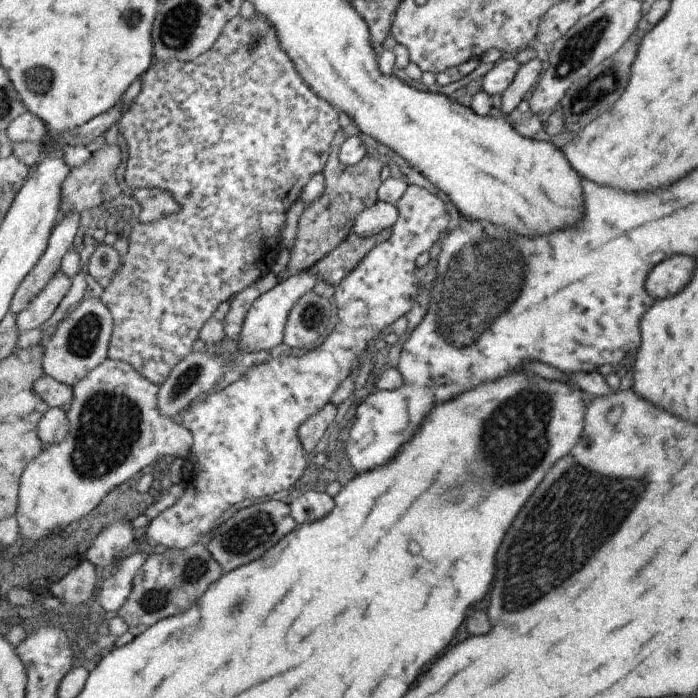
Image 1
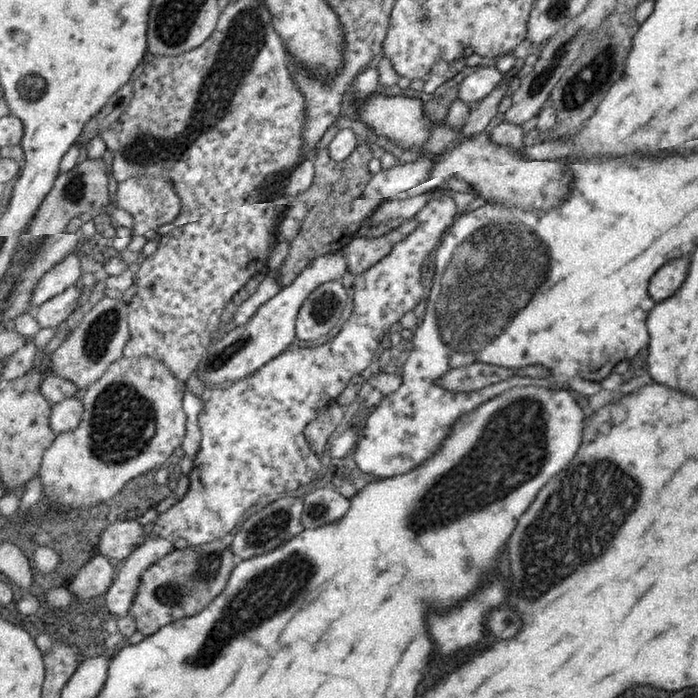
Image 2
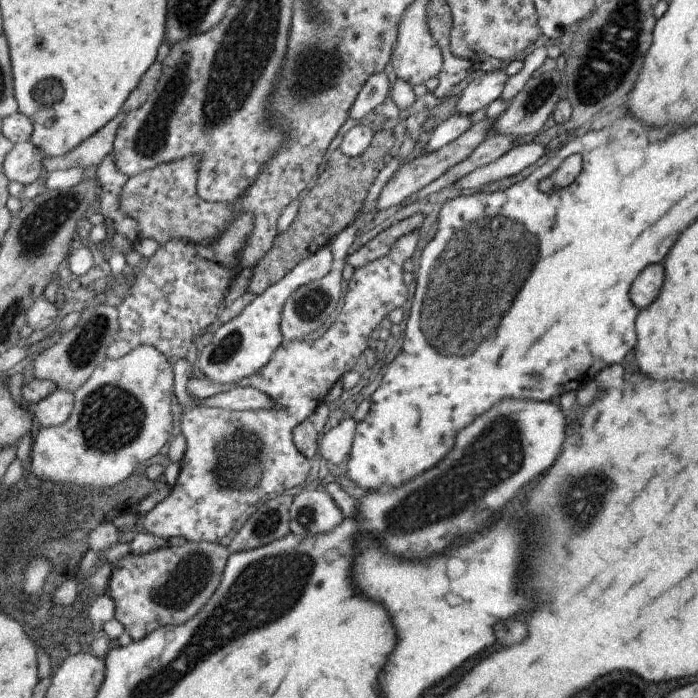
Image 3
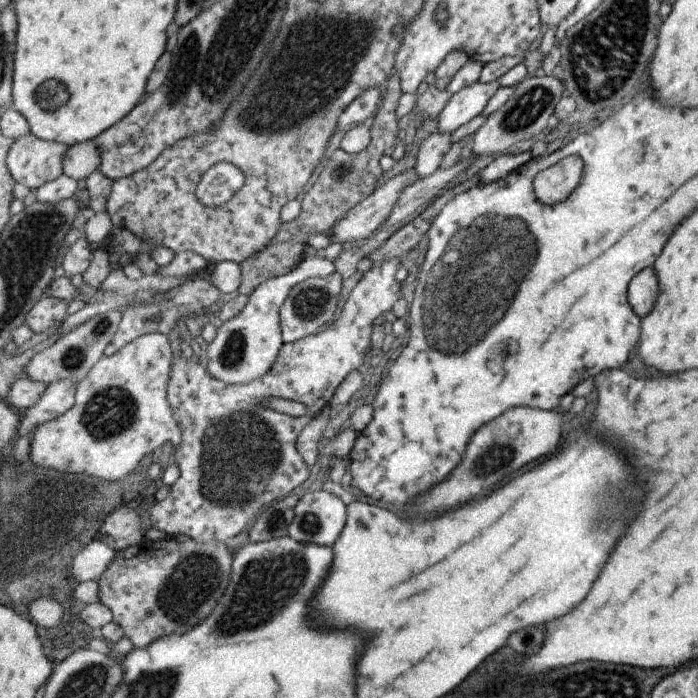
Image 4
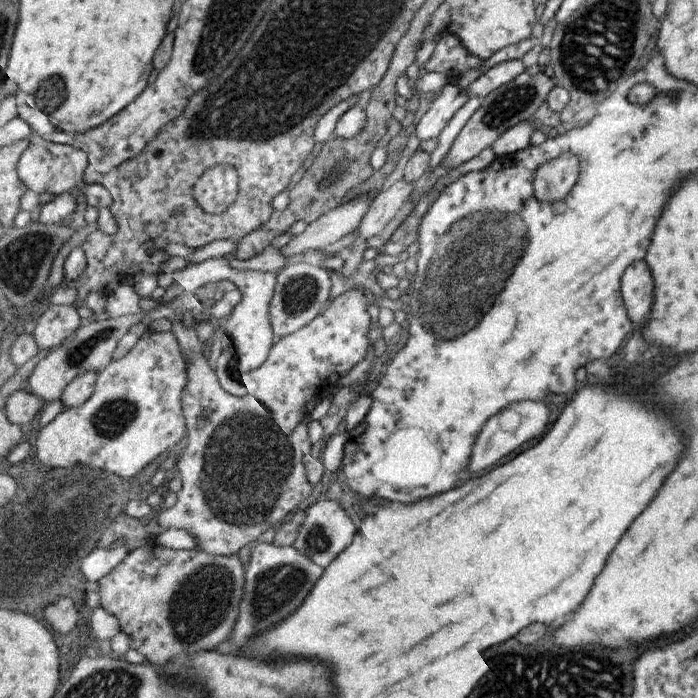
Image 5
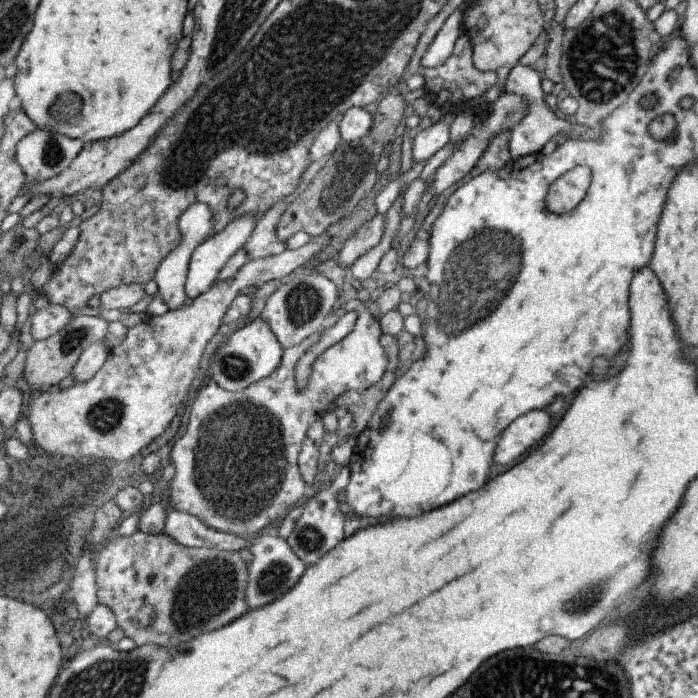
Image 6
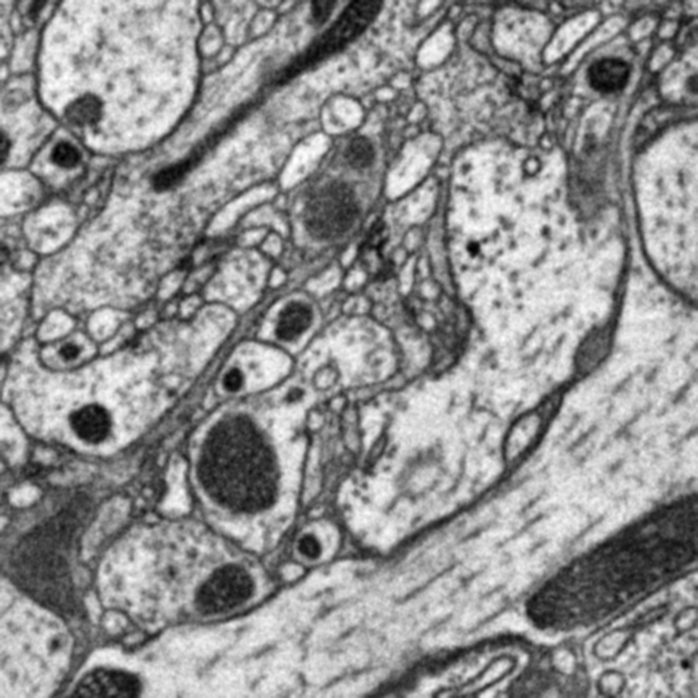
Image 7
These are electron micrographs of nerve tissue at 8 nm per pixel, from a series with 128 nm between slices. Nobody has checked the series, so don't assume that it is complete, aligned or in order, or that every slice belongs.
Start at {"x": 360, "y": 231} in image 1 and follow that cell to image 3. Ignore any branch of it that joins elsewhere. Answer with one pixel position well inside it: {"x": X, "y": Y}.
{"x": 524, "y": 156}

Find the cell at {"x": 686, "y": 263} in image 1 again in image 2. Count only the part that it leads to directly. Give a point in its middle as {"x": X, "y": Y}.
{"x": 670, "y": 278}

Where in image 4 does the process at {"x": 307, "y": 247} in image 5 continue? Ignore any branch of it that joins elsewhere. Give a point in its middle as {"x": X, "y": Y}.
{"x": 363, "y": 221}

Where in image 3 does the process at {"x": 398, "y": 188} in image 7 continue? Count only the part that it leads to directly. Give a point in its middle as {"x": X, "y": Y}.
{"x": 483, "y": 91}

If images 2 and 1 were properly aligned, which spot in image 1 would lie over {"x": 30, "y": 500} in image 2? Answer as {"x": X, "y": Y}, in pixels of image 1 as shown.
{"x": 18, "y": 501}

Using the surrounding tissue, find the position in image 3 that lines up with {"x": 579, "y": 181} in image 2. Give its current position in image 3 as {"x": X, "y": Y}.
{"x": 567, "y": 182}

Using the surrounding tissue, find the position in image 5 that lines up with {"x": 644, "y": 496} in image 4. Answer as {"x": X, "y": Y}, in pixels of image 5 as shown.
{"x": 637, "y": 488}

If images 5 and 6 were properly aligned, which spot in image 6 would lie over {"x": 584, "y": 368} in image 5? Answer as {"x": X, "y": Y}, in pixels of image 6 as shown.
{"x": 591, "y": 376}

